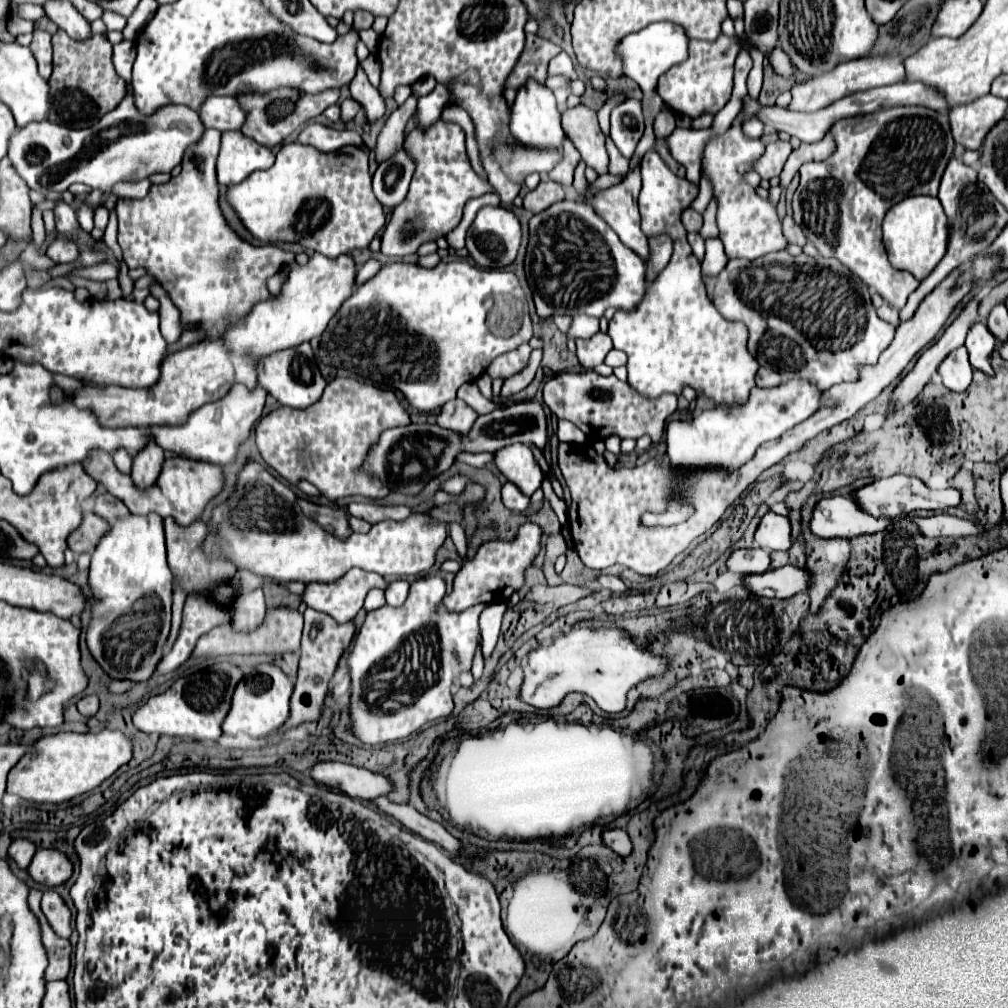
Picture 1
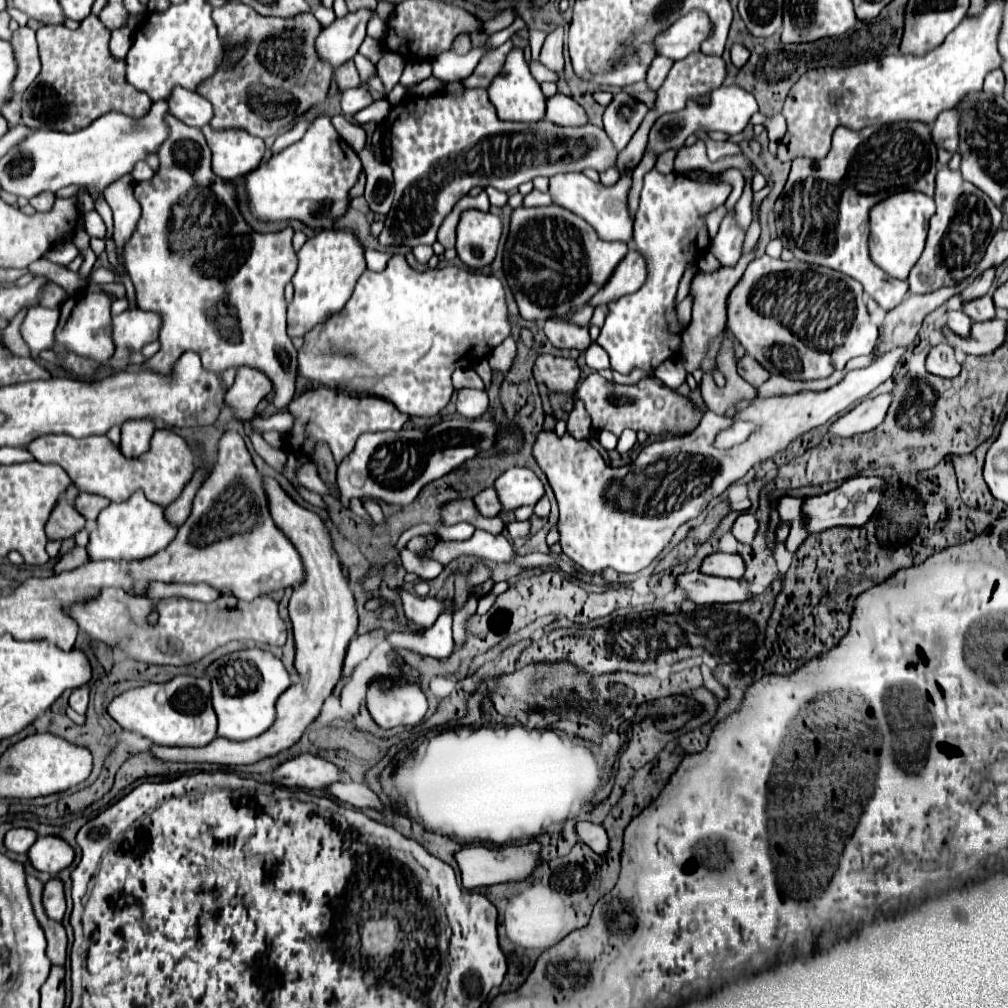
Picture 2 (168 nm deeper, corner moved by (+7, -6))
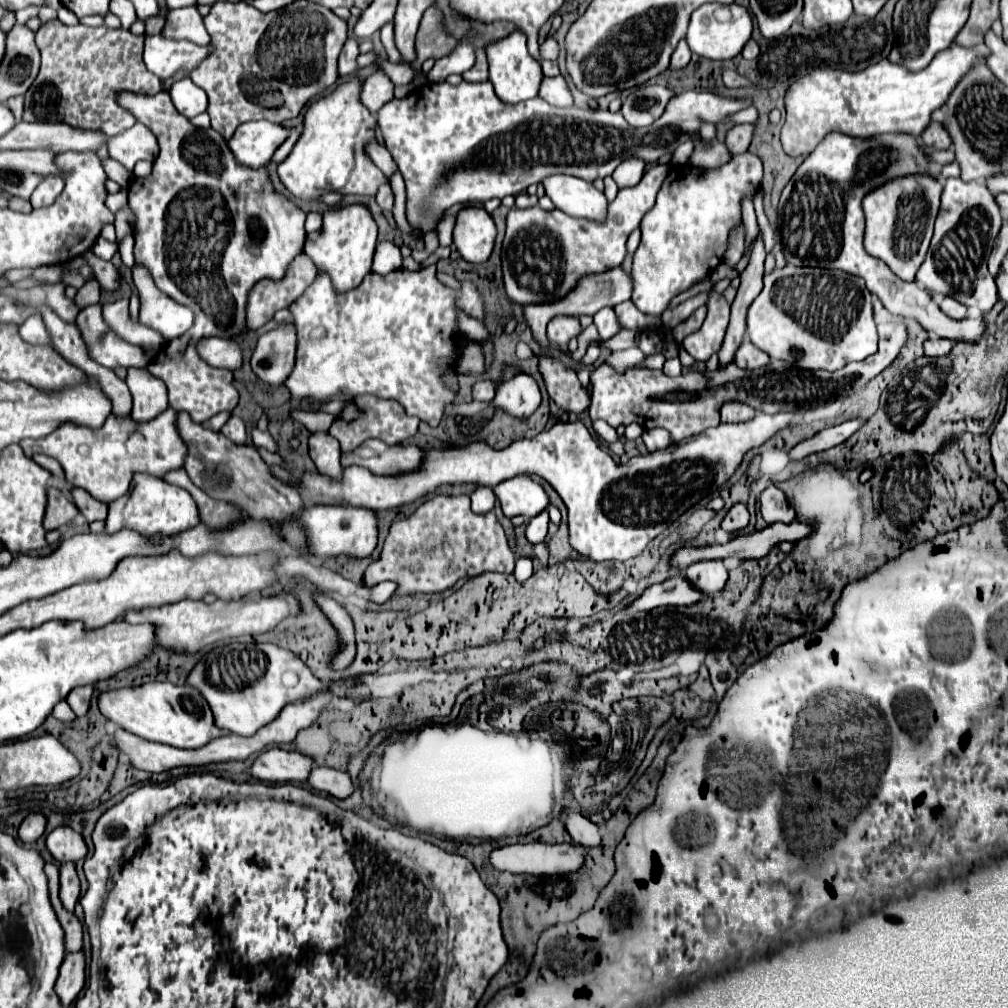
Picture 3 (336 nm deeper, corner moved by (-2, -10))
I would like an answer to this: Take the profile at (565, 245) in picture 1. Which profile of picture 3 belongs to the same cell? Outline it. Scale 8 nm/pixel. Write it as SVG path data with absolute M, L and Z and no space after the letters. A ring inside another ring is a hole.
M654 165L644 173L638 185L620 189L618 197L608 205L608 221L604 225L570 217L560 209L544 211L540 207L514 207L506 219L506 237L502 247L504 289L508 297L518 305L556 303L572 293L582 277L604 273L622 265L628 235L640 225L644 213L652 209L656 193L666 175L668 165Z

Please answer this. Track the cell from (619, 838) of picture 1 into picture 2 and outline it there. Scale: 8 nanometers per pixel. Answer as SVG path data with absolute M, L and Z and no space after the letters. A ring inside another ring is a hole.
M579 821L575 825L575 831L577 831L577 837L585 845L589 845L595 853L607 853L609 839L607 839L607 833L601 825L595 825L595 823L589 823L589 821Z

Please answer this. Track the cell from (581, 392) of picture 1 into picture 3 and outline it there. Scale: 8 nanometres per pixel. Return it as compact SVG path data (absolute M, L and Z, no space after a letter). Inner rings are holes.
M900 319L886 321L878 325L880 335L880 349L864 359L862 363L846 365L844 369L836 373L828 371L800 371L796 367L784 365L784 361L770 361L768 367L756 369L752 373L738 369L738 365L728 365L728 369L716 369L714 373L698 373L698 371L686 371L680 377L666 377L662 371L650 371L650 369L638 369L632 367L624 375L618 375L608 365L602 365L602 373L592 373L592 397L594 401L602 401L604 397L604 409L602 403L590 407L592 419L604 419L608 425L618 429L620 425L628 427L630 423L638 423L646 427L650 421L650 429L662 427L670 433L672 445L700 435L708 427L720 425L720 407L728 399L744 401L746 405L752 405L756 411L768 411L768 405L776 405L778 411L792 411L792 409L810 409L814 405L820 405L822 401L830 403L838 395L848 393L850 389L856 389L858 385L866 383L868 379L882 373L896 357L898 351L908 341L908 327Z

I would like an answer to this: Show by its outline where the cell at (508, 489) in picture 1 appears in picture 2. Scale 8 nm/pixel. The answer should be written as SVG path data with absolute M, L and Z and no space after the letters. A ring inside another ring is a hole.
M487 487L487 489L479 491L473 497L473 503L479 509L479 513L483 513L483 517L495 517L501 511L501 503L499 503L493 487Z

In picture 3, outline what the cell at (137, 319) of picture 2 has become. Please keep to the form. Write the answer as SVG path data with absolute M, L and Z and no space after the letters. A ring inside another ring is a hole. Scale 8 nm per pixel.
M134 265L132 277L140 295L138 321L144 327L158 331L166 341L172 341L184 335L192 327L192 311L184 309L184 305L160 293L152 277L148 277L146 269L140 269L140 265Z

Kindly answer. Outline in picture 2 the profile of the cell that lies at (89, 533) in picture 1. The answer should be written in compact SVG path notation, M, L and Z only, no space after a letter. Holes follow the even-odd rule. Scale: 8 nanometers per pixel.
M59 499L55 509L51 511L47 525L45 525L45 533L47 533L47 539L51 539L51 541L53 539L67 539L83 527L85 527L83 515L73 505Z

